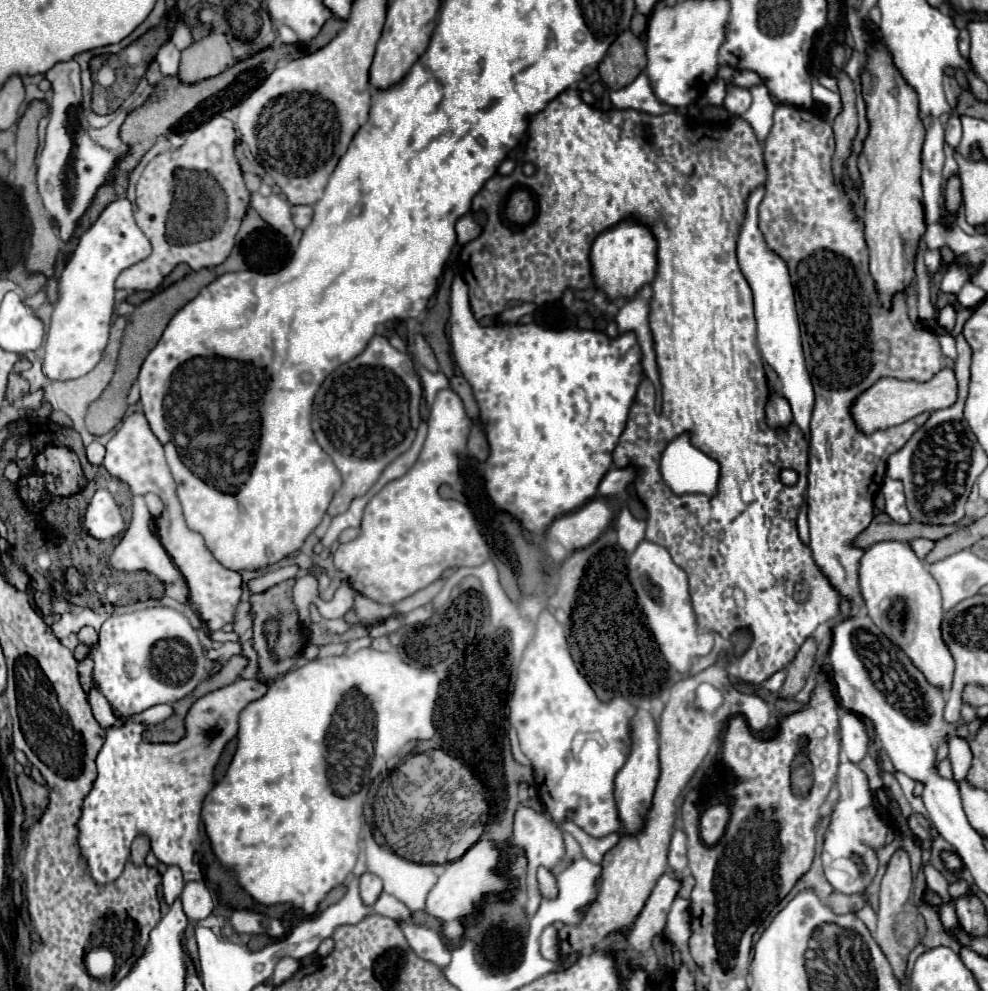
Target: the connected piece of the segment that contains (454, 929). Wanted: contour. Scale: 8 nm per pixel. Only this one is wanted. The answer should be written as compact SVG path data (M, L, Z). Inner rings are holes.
M480 839L476 845L470 847L470 851L466 851L466 855L446 863L446 873L438 879L436 887L430 891L426 901L426 907L428 907L426 911L432 917L438 917L444 921L444 935L452 943L460 941L464 933L464 927L460 921L474 911L474 903L480 901L484 893L498 893L502 891L502 887L506 887L502 879L494 879L494 859L498 859L498 855L494 855L494 847L490 847L490 841Z

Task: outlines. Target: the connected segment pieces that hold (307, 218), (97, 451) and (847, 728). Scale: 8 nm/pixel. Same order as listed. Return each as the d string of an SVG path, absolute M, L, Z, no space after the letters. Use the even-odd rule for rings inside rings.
M298 205L292 207L292 219L298 229L304 229L312 221L312 207L310 205Z
M92 441L88 447L86 447L86 457L92 465L100 465L102 463L102 455L106 453L104 445L100 445L98 441Z
M850 711L842 717L842 753L848 761L858 763L868 753L868 735L864 723Z

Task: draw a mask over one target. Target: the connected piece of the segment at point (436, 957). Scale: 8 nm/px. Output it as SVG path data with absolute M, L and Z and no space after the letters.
M398 921L398 927L402 929L408 945L422 959L432 961L438 967L444 967L450 961L450 947L440 931L434 931L426 925L408 923L408 921Z

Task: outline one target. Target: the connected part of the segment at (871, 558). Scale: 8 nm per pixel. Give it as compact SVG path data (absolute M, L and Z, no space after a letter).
M882 541L864 549L858 567L860 595L866 603L866 611L874 625L906 655L912 663L930 679L930 683L944 691L952 687L954 659L942 643L942 599L936 579L926 569L926 563L916 557L910 541Z

